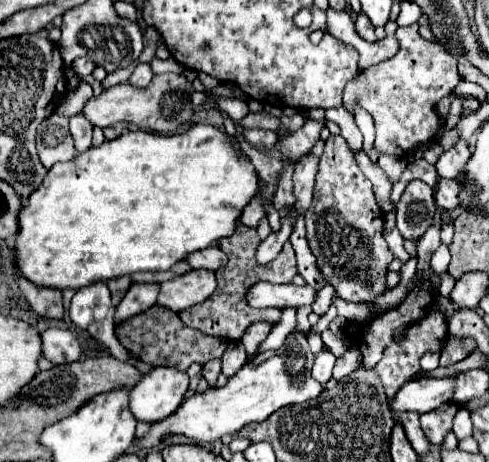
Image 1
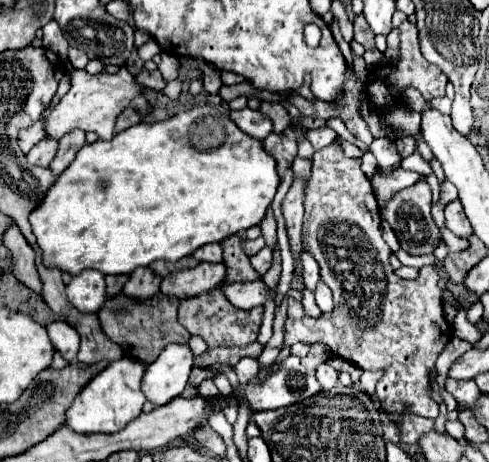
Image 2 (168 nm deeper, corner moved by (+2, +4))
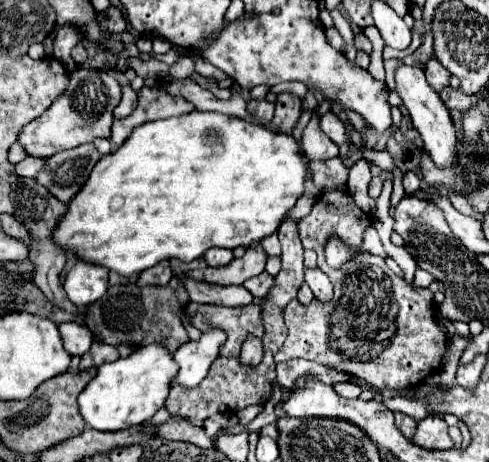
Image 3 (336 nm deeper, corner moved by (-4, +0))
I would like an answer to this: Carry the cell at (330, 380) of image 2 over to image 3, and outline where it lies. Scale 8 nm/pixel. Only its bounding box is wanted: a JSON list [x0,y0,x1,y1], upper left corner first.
[334,382,360,398]

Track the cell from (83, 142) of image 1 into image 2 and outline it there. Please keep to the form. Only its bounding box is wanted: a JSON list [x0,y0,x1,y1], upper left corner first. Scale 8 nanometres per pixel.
[50,130,86,176]

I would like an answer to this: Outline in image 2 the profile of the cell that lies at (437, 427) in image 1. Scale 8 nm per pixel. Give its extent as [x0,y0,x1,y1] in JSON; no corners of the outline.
[400,412,434,446]

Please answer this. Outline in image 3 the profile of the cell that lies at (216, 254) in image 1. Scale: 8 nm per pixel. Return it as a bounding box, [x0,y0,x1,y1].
[204,248,232,266]

